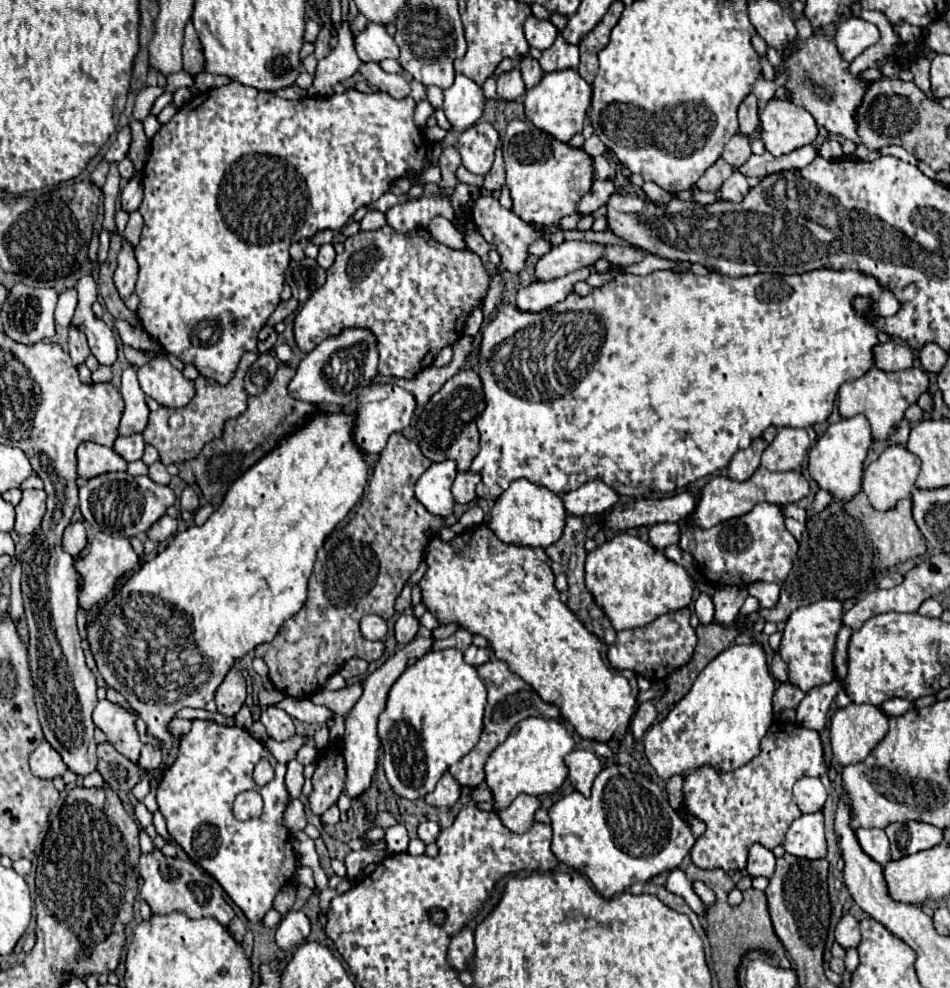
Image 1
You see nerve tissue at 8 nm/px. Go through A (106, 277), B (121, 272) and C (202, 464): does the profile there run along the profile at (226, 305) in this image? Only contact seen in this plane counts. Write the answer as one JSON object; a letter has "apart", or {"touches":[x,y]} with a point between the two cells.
{"A":{"touches":[137,317]},"B":{"touches":[138,269]},"C":"apart"}

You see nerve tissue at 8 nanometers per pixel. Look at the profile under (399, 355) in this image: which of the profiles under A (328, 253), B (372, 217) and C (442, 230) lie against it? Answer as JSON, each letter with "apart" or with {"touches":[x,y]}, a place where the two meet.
{"A":{"touches":[332,263]},"B":{"touches":[374,229]},"C":{"touches":[442,243]}}

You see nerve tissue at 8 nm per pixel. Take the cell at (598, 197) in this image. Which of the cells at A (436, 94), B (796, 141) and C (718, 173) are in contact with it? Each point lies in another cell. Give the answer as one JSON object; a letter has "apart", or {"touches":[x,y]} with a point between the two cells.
{"A":"apart","B":"apart","C":"apart"}

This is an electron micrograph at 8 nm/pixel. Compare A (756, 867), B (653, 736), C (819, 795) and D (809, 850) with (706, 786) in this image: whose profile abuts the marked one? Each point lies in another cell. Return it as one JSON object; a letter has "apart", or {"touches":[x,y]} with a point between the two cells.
{"A":{"touches":[751,846]},"B":{"touches":[739,766]},"C":{"touches":[792,787]},"D":{"touches":[788,828]}}

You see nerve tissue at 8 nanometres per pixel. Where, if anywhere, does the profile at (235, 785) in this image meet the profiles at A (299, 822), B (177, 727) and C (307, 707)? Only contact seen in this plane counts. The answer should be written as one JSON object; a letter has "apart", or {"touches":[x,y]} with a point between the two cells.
{"A":{"touches":[283,816]},"B":{"touches":[188,731]},"C":"apart"}

